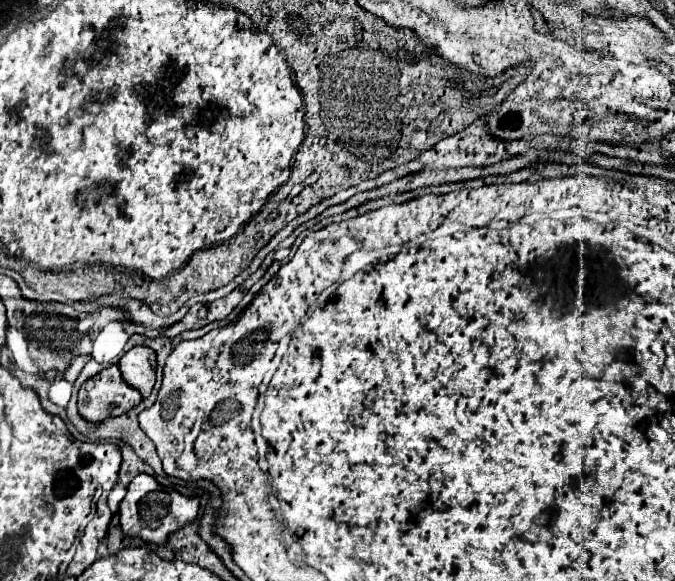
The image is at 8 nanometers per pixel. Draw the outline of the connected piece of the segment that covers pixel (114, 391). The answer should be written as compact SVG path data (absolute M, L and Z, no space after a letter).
M112 364L82 384L78 392L78 414L88 422L102 422L126 414L140 400L140 394L124 384L118 366Z

